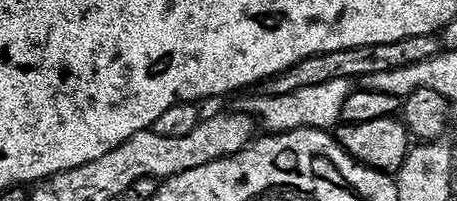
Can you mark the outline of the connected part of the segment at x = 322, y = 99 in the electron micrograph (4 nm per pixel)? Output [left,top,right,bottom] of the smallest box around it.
[241,78,353,135]

